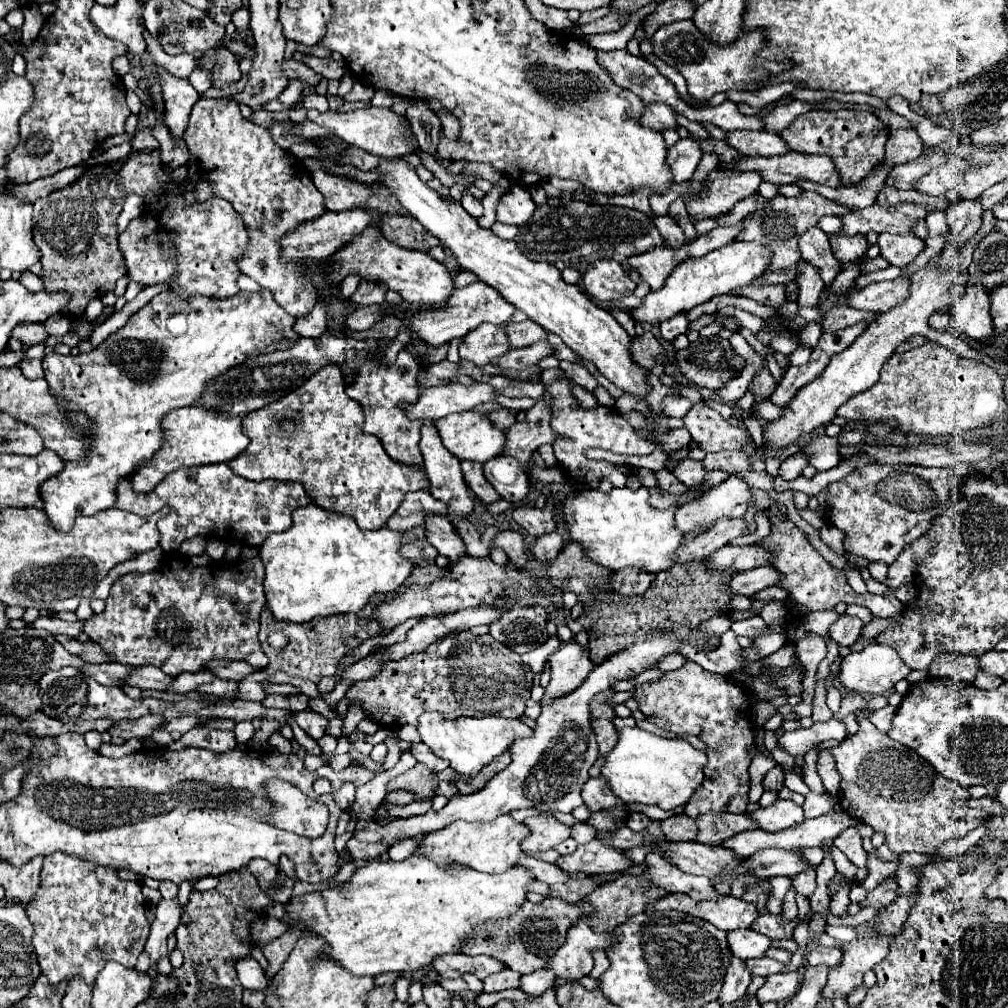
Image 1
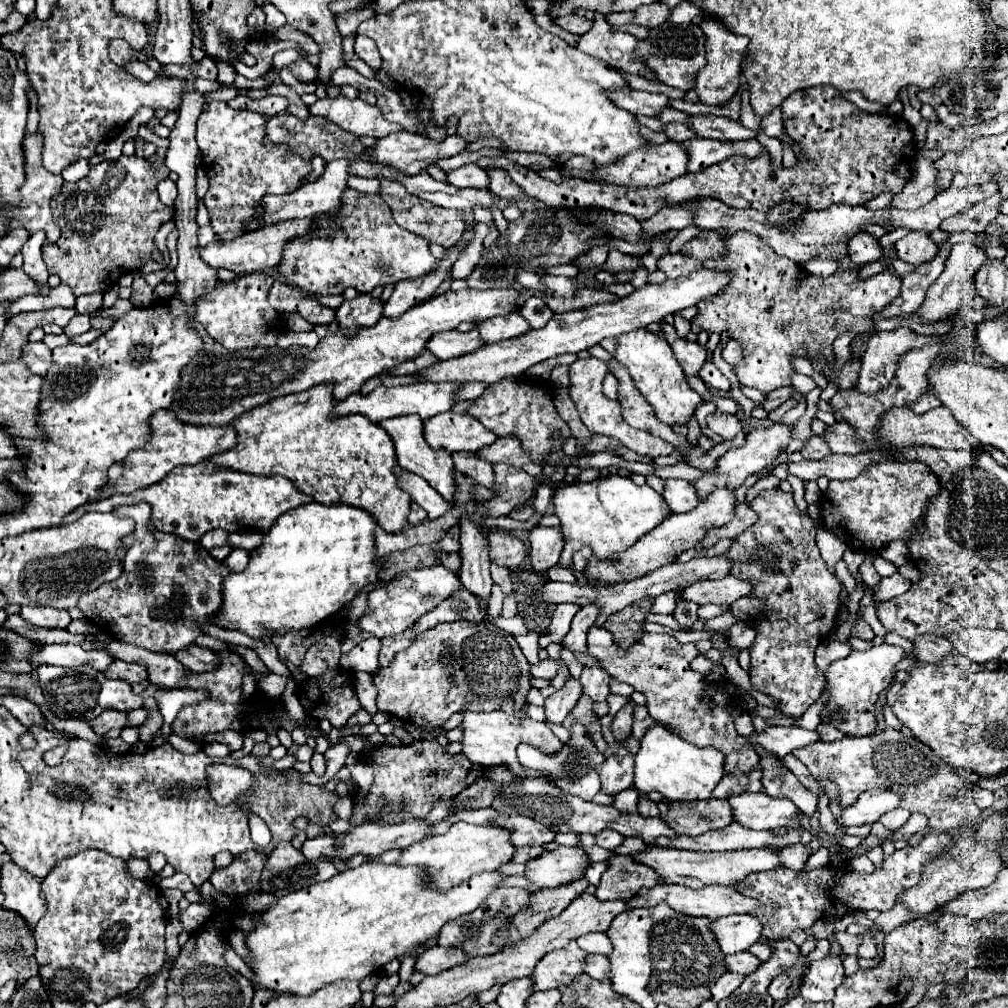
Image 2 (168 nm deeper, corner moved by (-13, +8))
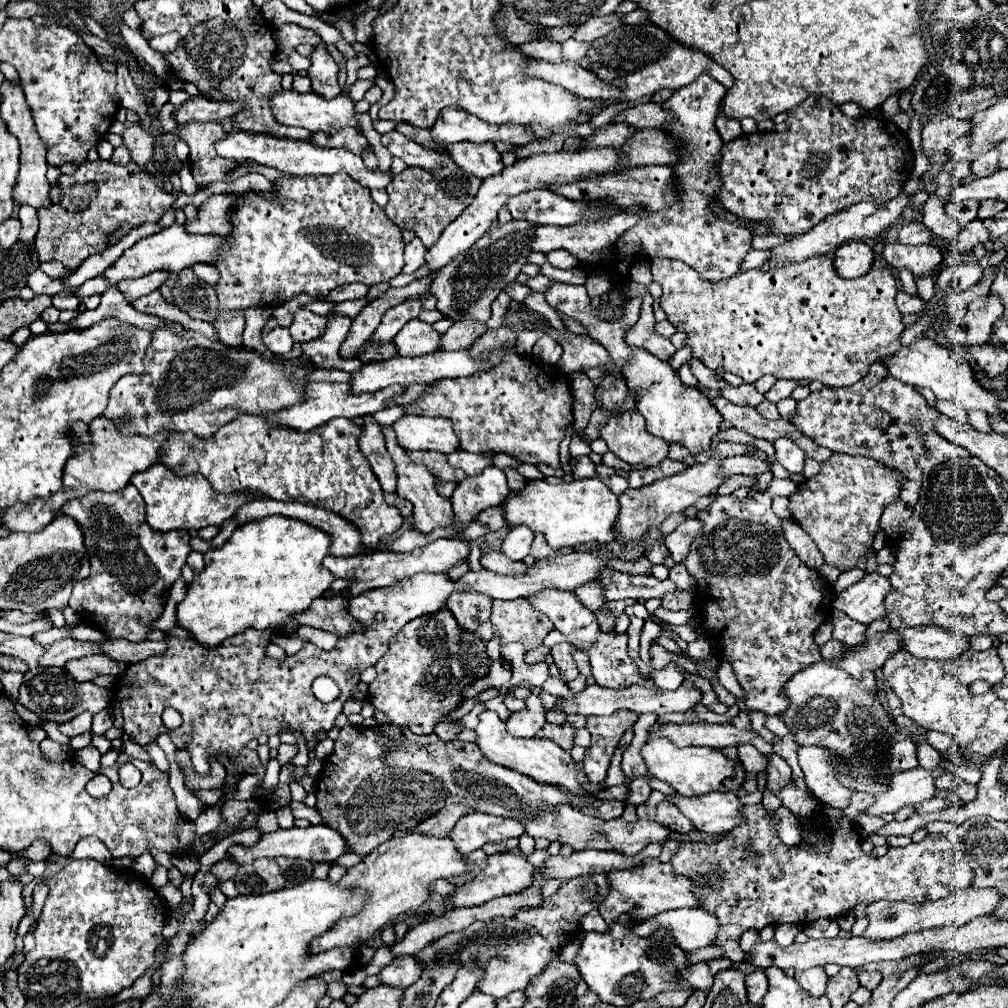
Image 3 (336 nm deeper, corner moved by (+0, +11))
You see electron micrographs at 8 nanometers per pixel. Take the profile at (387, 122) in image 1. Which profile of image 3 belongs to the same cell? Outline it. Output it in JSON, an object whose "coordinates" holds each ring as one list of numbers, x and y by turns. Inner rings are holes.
{"coordinates":[[283,90,283,92,279,92,279,94,275,92,271,96,271,110,273,110,273,116,279,124,301,126,301,128,307,128,309,132,317,132,317,130,329,132,329,130,341,130,341,128,347,128,347,126,357,126,353,102,347,100,343,94,339,94,333,100,325,100,323,96,317,96,315,92,299,94,295,90,287,90,287,92]]}

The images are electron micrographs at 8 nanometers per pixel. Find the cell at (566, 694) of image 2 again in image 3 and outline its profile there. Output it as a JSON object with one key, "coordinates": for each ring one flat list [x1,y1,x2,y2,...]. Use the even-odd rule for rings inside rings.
{"coordinates":[[529,694,525,698,525,710,521,712,513,712,509,716,509,720,505,722,507,726,507,732,511,736,517,736,517,738,531,738,535,736,546,721,547,710,543,708,542,702,535,694]]}

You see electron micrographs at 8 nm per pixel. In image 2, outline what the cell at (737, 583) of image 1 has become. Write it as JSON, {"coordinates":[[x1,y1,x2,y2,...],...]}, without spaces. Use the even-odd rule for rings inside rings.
{"coordinates":[[726,575,724,579,716,579,716,581,710,581,710,579,696,581,694,585,682,591,682,597,698,605,706,605,706,603,728,603,730,605,736,599,748,595,752,587,754,585,750,579,738,579,734,575]]}

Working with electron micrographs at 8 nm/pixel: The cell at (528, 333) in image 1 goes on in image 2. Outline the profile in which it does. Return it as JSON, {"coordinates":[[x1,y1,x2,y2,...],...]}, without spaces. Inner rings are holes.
{"coordinates":[[516,311,508,315,498,315,494,319,486,319,486,323,480,323,482,339,486,339,486,343,498,343,504,339,512,339,512,337,528,333,530,329,532,329,530,323]]}

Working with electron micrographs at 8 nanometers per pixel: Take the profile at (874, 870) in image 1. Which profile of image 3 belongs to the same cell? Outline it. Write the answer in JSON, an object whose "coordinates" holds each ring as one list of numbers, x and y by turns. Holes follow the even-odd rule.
{"coordinates":[[713,792,697,798,685,798,681,794,667,796,677,808,681,808,683,816,687,816,695,830,707,834,731,832,737,824,741,824,741,802,735,792]]}

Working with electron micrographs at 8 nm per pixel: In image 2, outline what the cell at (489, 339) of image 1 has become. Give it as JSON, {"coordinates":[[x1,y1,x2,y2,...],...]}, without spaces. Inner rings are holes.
{"coordinates":[[478,325,468,331,468,333,460,333,460,331,446,331,442,335,434,335,434,339,430,339,430,343,426,345,438,359,446,361,446,359,454,359,466,353,472,353,480,347,484,347,486,343,480,339,480,329]]}

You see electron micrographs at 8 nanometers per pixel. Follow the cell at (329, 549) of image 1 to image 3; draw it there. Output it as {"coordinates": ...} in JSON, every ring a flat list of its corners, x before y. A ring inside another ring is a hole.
{"coordinates":[[267,516,265,520,255,520,235,528,231,538,221,548,207,550,203,554,205,568,197,572,195,578,187,584,187,594,177,604,177,626,187,630,191,638,205,648,217,648,223,640,241,634,247,628,265,630,269,626,287,622,293,614,309,608,317,596,323,596,323,592,335,580,329,570,321,568,327,550,329,536,325,536,325,532,285,516]]}

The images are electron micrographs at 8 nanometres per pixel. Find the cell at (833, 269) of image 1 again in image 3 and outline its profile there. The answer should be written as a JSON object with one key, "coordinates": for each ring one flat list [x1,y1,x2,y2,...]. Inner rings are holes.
{"coordinates":[[743,384,743,386,725,386,721,390,721,396,725,396,729,402,739,404,739,406,757,406,763,400,763,394,755,390,755,386]]}

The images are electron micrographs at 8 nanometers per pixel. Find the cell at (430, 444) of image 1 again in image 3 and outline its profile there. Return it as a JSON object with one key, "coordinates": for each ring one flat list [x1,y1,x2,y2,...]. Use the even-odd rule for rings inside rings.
{"coordinates":[[455,592,447,600,447,608,453,612,457,624,467,630,475,632,477,626,489,620,491,614,491,600,487,596,475,594,475,592]]}

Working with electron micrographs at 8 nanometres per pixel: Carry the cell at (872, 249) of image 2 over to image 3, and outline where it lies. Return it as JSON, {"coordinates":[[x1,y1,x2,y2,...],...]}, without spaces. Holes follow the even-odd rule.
{"coordinates":[[849,242,835,252,835,272,843,278,865,276,873,264,873,250,865,242]]}

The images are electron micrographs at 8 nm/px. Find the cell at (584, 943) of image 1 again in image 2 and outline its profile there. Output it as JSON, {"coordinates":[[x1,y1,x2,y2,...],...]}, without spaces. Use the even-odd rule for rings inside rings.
{"coordinates":[[574,939,566,947,554,949,544,955,532,975,536,991,556,989,560,985,574,983,574,979,584,973,586,957,588,953,582,951]]}

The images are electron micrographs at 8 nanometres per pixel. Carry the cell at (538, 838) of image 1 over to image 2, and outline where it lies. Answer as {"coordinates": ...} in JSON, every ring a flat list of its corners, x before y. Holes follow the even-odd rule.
{"coordinates":[[526,815,498,817,498,819,492,819,492,823,498,823,500,827,506,827,508,831,512,831,512,843,516,847,526,847,526,845,544,847,550,841,554,841,554,837,556,837,556,833,552,829,544,827,542,823,538,823]]}

